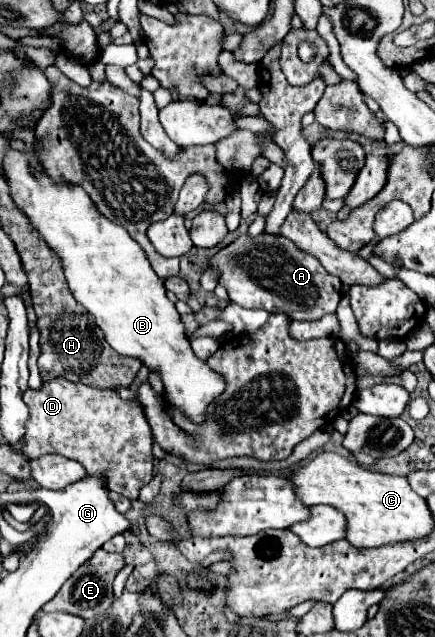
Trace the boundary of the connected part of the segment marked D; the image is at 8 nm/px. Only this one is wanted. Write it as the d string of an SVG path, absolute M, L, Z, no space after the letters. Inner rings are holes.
M64 377L44 381L40 389L26 389L24 401L30 407L22 447L26 457L56 453L76 459L88 473L104 473L108 489L128 499L138 499L138 491L152 481L152 433L134 401L122 401L114 389L102 391Z

